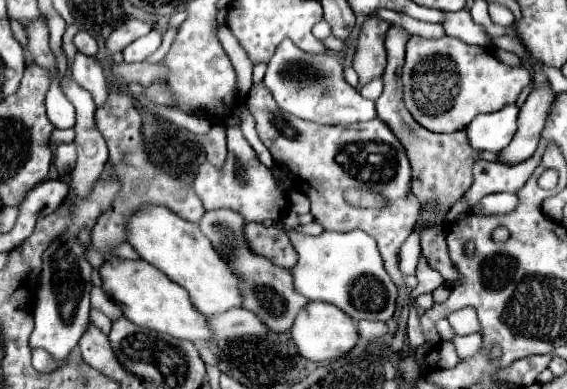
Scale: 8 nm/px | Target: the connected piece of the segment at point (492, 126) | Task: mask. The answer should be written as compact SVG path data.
M510 103L496 113L478 115L468 127L470 145L482 151L502 151L514 137L518 129L518 105Z

